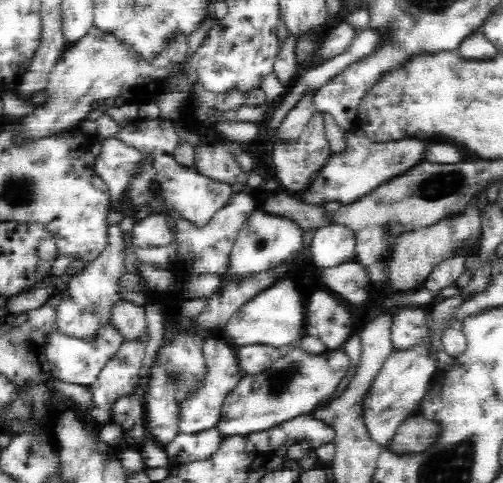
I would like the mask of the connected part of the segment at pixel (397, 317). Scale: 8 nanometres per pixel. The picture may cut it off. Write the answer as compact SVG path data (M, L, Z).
M402 307L393 316L391 339L396 349L408 348L426 332L429 317L419 307Z

